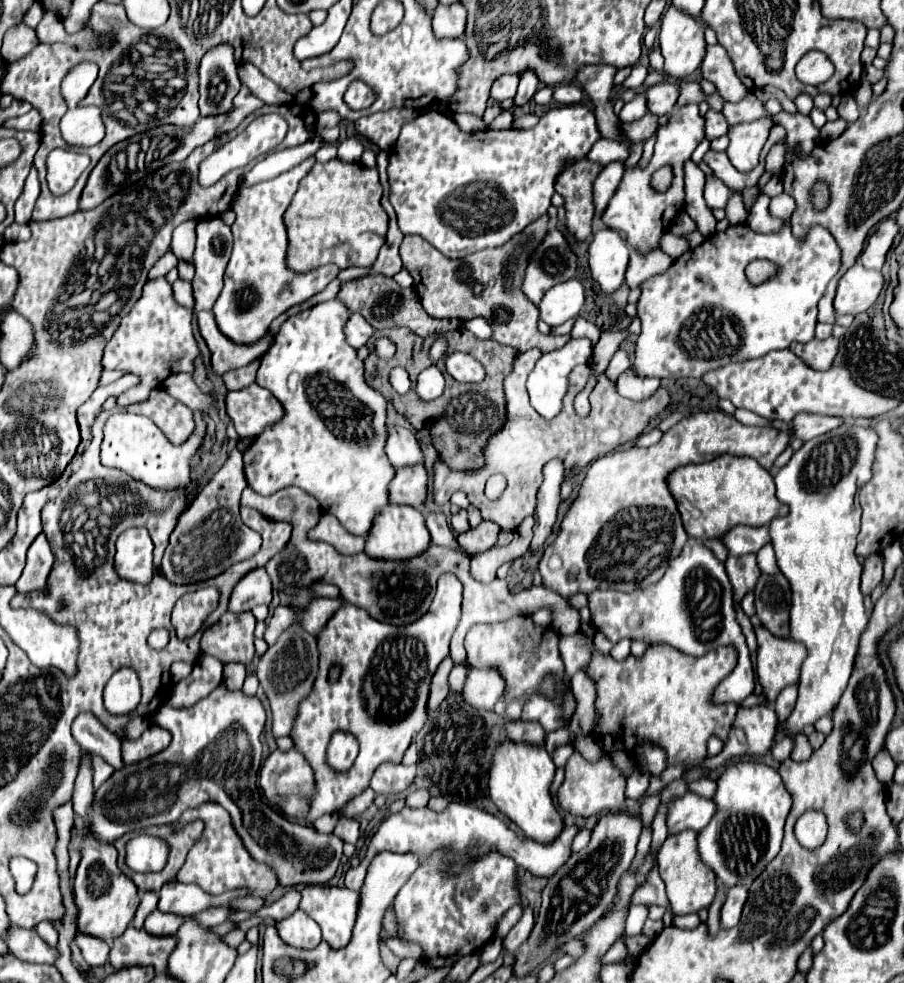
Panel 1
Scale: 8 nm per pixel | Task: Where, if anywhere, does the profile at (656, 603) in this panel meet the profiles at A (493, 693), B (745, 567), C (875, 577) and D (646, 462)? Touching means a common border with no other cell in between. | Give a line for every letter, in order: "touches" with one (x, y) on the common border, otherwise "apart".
A: apart
B: touches (730, 582)
C: apart
D: touches (646, 586)

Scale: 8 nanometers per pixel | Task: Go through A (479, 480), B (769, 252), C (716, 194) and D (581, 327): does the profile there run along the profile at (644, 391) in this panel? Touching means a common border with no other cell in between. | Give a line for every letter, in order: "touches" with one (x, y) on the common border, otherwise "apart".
A: touches (630, 398)
B: touches (646, 376)
C: apart
D: apart

